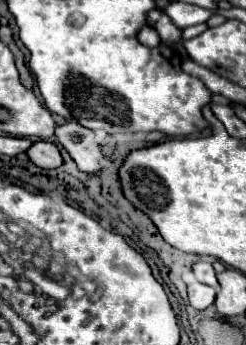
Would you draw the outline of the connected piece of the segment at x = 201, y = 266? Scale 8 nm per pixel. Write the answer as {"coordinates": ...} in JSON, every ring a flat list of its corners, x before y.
{"coordinates":[[198,261,194,263,194,275,200,283,206,283,210,287,216,287,218,289,218,279,216,279,216,273,214,273,214,267,208,263,208,261]]}

